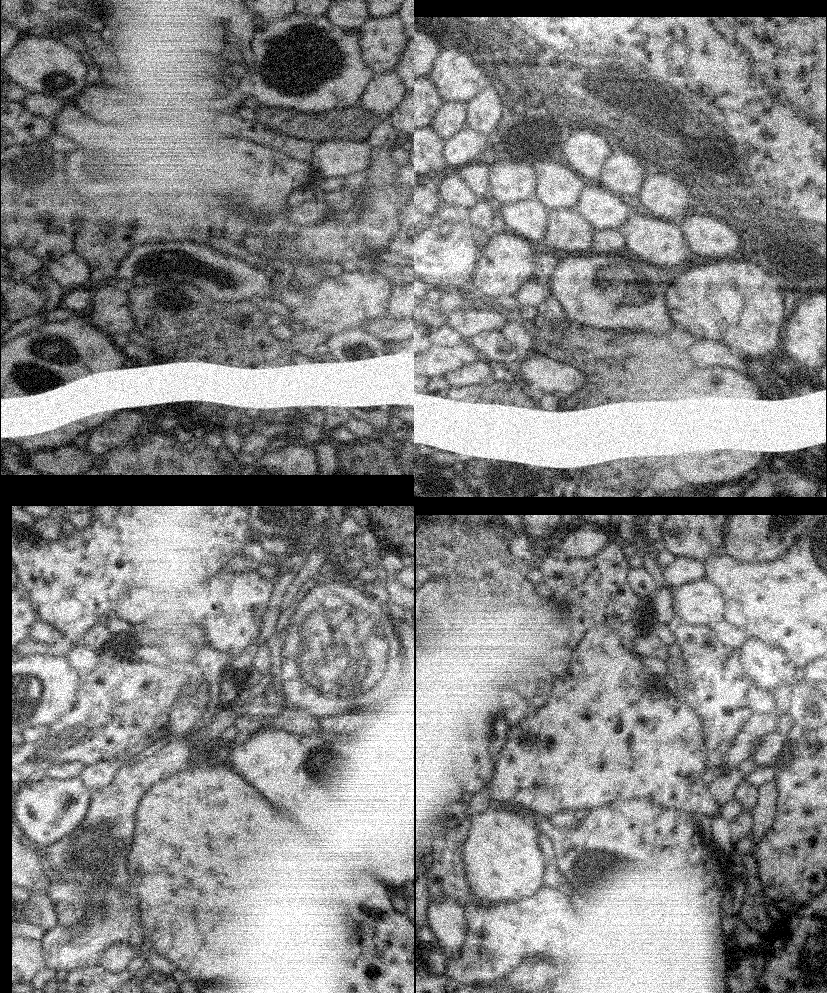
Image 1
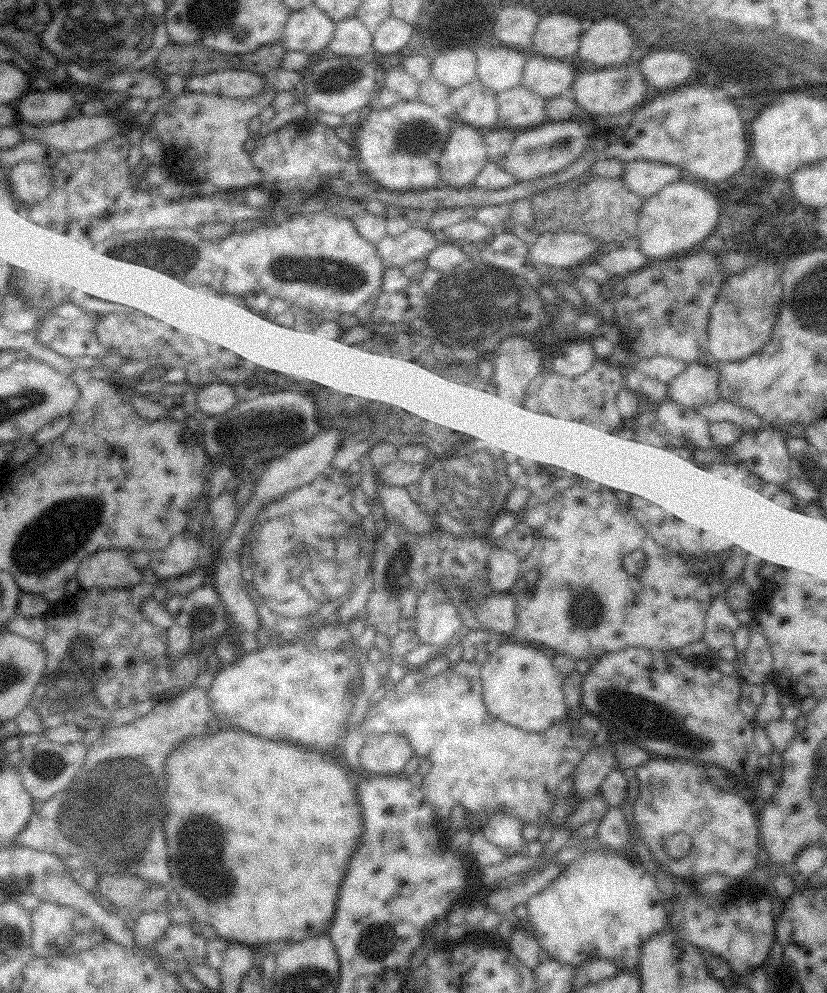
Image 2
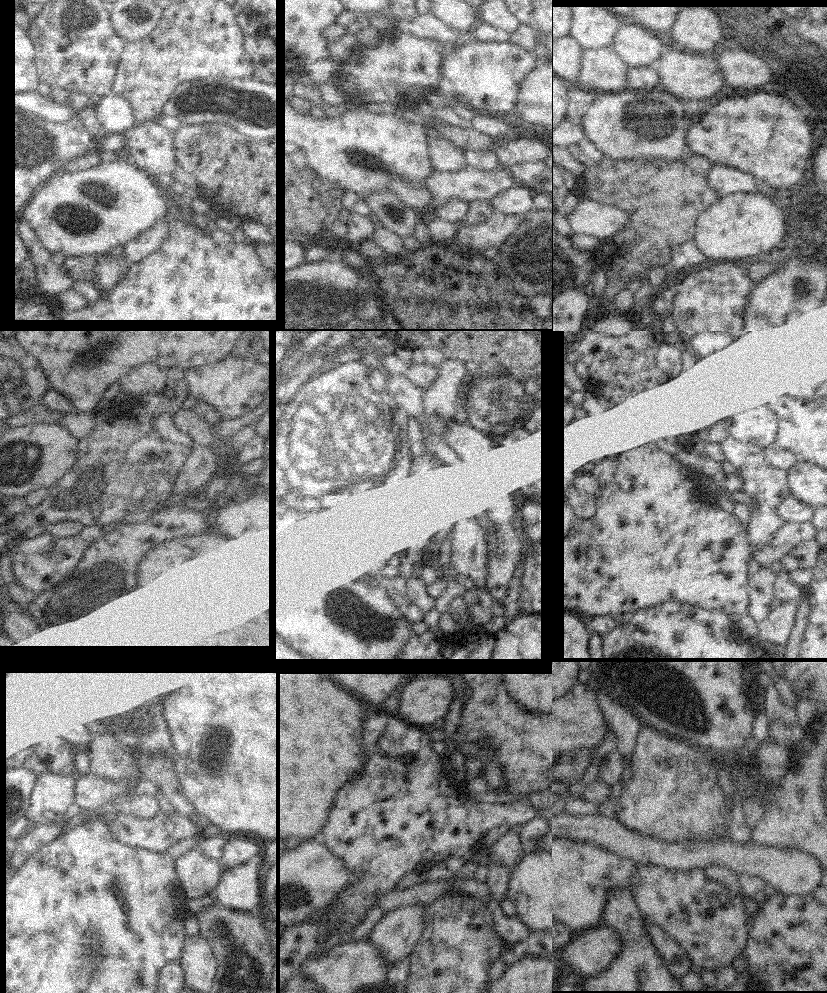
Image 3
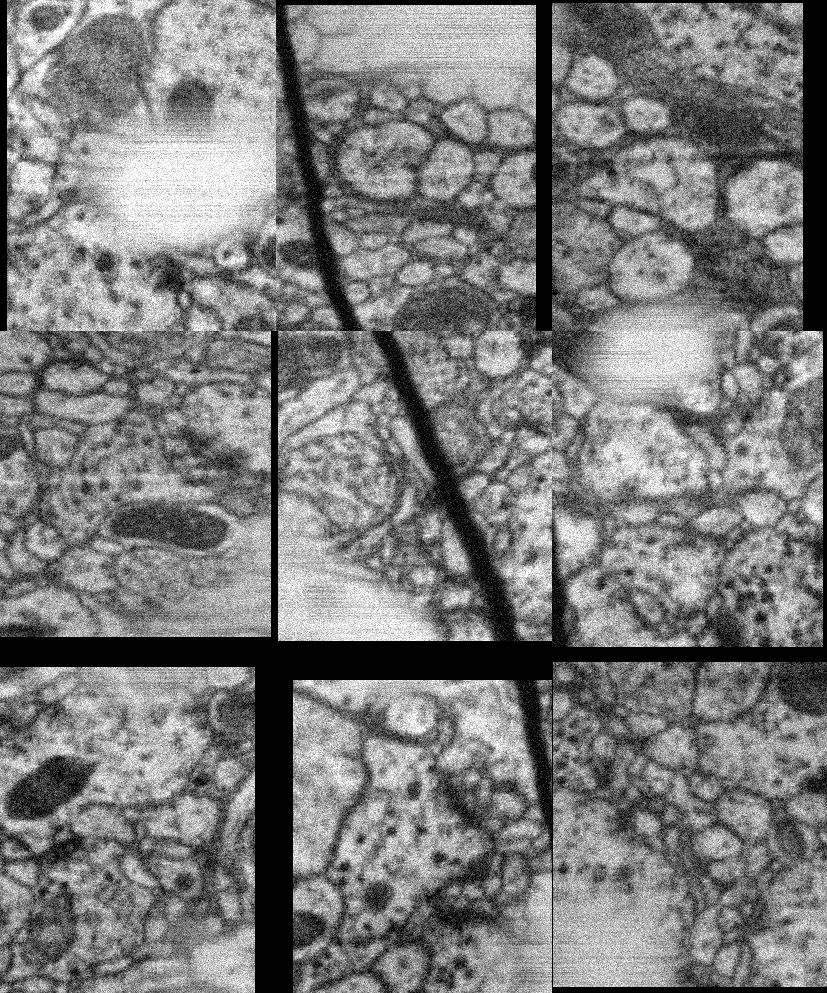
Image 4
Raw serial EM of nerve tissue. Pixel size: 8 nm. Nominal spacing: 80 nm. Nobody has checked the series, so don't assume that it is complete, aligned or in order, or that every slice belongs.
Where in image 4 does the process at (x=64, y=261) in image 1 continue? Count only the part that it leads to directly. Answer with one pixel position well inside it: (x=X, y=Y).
(x=44, y=541)

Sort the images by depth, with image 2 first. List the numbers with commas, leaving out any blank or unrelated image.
2, 4, 3, 1

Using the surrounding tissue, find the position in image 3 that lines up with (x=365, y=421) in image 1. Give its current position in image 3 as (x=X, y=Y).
(x=395, y=230)

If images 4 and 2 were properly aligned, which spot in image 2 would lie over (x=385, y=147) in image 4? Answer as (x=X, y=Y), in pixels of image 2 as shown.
(x=397, y=127)

